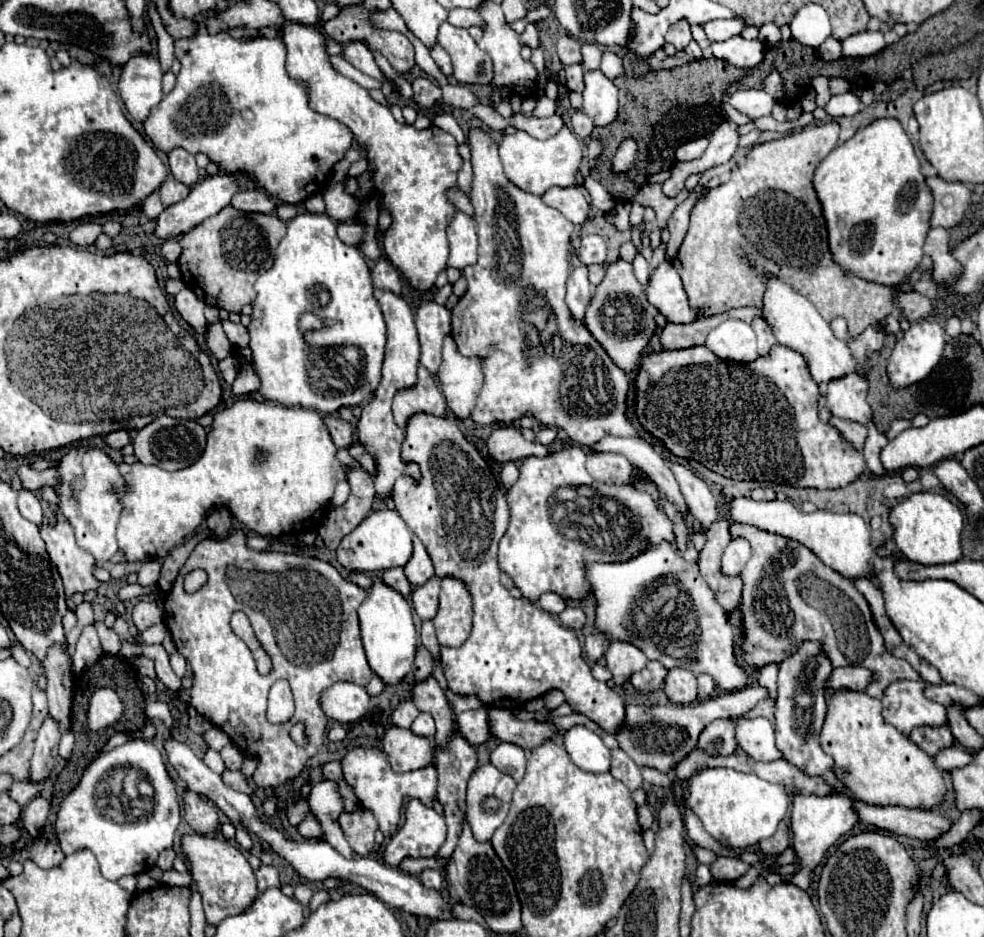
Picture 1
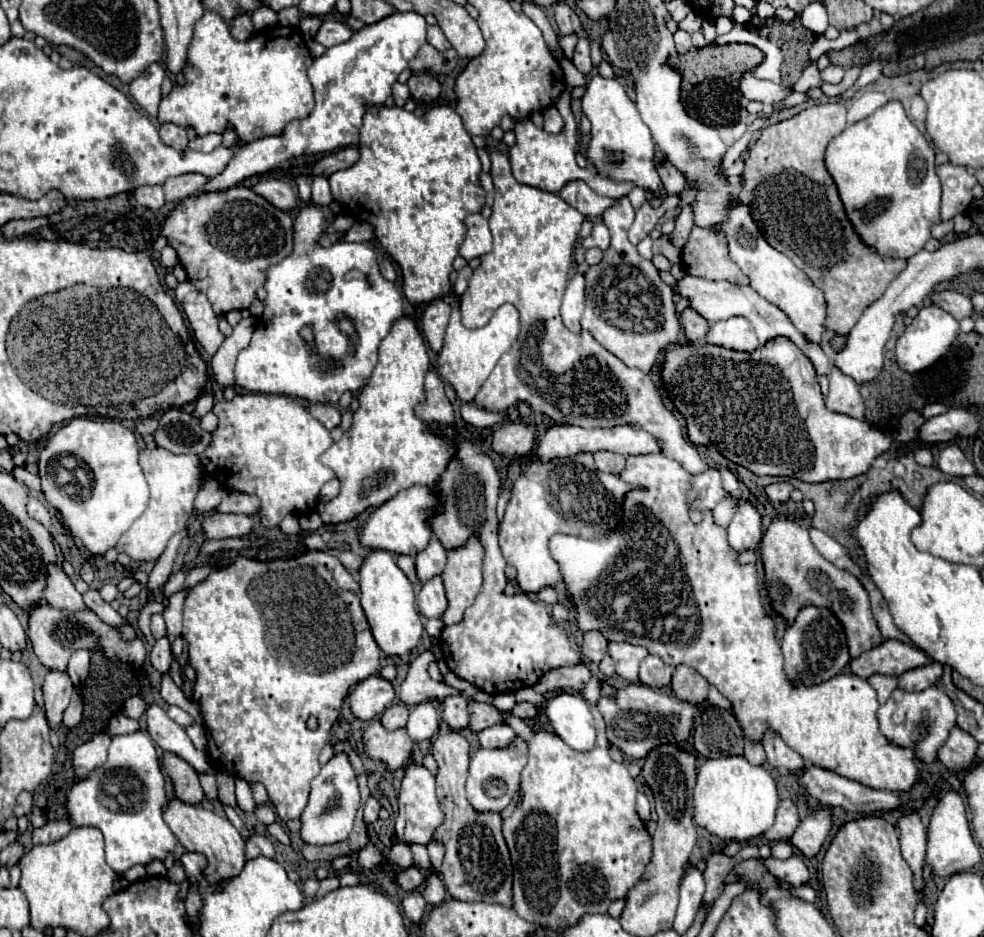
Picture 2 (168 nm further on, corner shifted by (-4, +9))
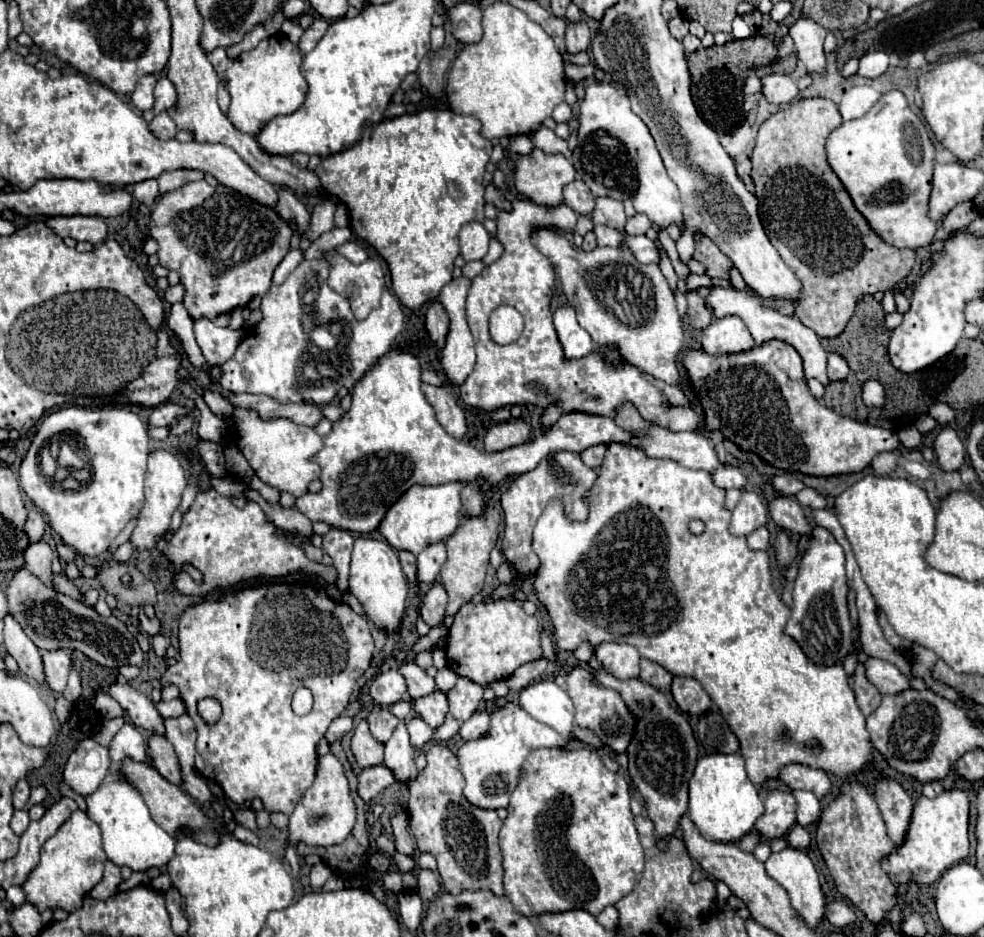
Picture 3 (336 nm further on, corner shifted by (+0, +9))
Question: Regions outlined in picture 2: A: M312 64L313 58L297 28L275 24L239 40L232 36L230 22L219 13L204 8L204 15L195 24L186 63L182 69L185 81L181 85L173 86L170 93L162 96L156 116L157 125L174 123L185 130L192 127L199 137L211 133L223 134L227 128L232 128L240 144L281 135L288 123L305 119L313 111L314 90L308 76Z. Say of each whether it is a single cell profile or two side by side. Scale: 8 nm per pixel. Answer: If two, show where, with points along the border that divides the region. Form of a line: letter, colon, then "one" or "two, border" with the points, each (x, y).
A: one

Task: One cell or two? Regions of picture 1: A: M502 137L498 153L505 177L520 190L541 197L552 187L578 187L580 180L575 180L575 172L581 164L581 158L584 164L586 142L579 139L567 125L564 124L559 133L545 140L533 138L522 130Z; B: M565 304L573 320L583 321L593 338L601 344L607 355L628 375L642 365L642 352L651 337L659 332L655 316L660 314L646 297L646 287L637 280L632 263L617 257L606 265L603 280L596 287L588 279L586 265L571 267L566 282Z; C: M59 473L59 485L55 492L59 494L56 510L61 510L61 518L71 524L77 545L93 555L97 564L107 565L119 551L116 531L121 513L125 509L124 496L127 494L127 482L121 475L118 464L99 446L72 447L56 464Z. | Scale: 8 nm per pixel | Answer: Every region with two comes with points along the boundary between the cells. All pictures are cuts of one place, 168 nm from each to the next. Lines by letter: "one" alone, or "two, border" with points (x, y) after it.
A: one
B: two, border (594, 287), (587, 304), (582, 320)
C: one

